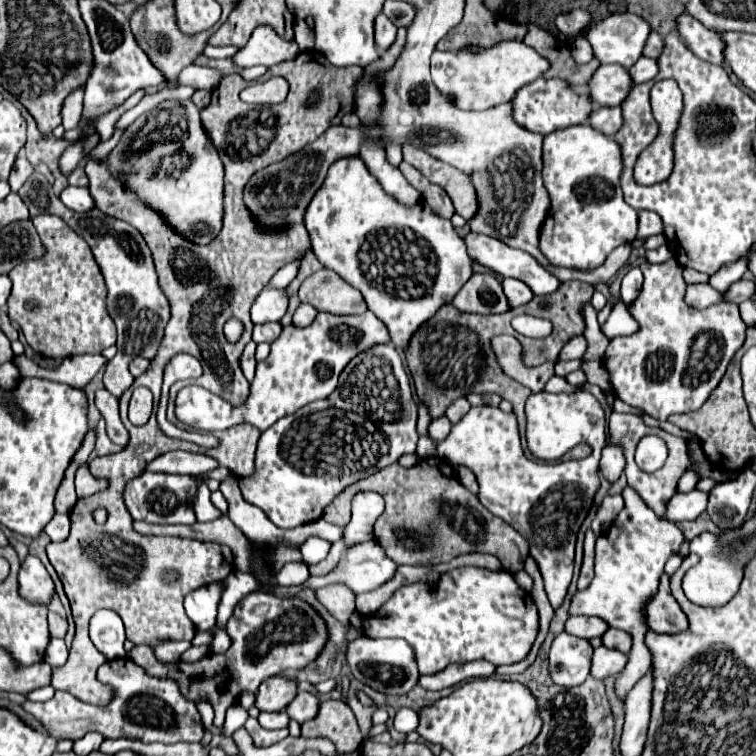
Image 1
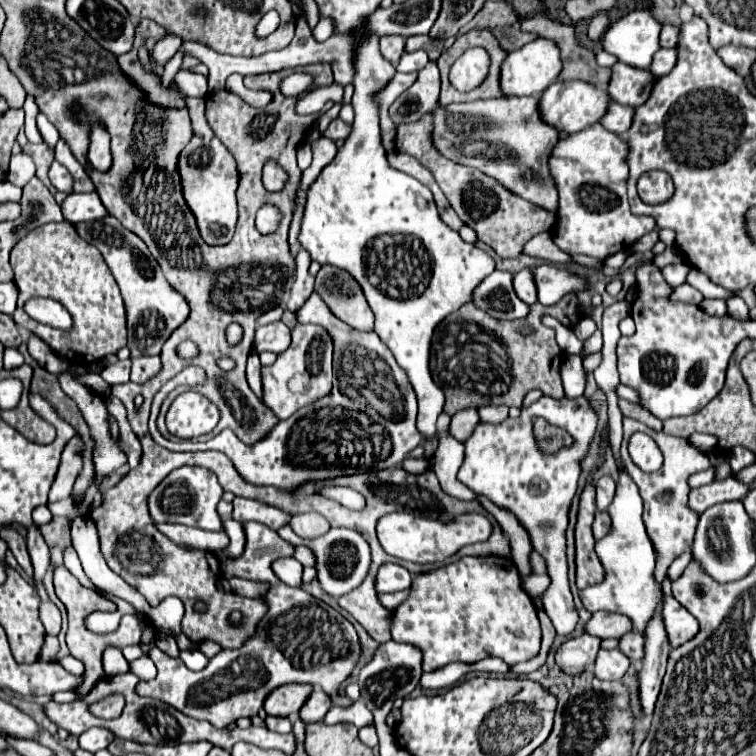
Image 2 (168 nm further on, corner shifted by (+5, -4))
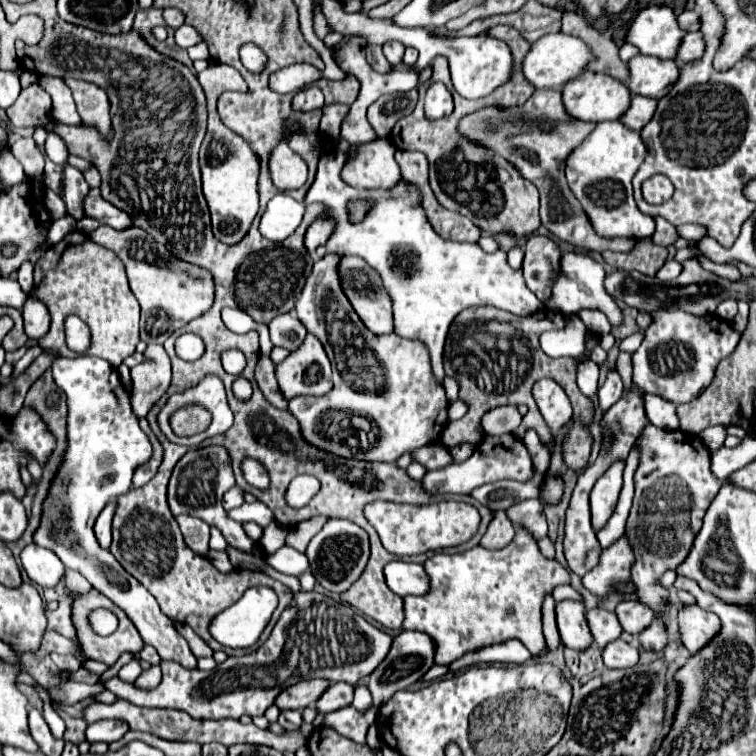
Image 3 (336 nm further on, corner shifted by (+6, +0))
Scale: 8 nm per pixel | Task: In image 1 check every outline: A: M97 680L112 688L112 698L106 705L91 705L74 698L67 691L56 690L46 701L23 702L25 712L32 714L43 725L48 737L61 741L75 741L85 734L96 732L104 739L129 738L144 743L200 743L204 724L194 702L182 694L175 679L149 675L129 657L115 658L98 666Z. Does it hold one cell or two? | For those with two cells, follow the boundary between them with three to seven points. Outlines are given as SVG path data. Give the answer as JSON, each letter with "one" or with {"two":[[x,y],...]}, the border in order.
{"A":"one"}

